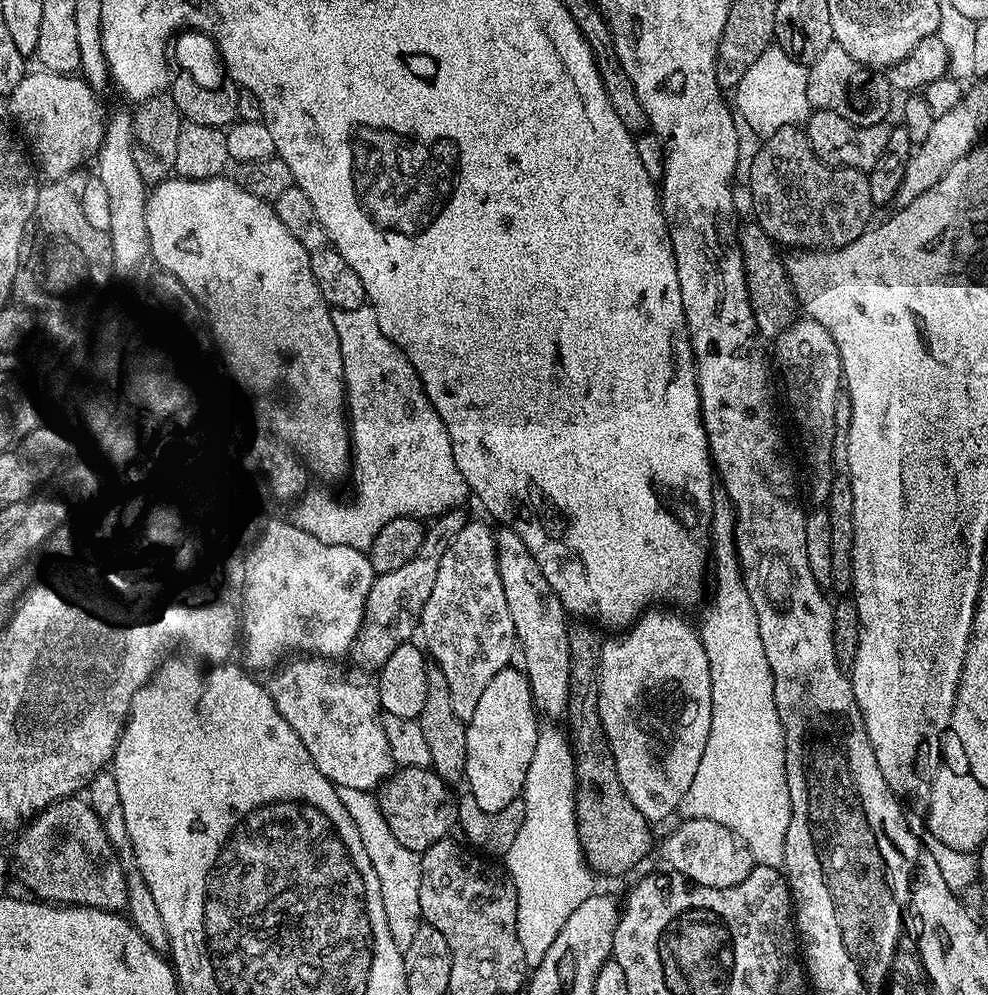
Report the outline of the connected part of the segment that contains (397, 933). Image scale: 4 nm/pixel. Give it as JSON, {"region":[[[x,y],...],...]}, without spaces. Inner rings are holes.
{"region":[[[354,786],[337,788],[336,793],[346,806],[346,814],[358,826],[358,838],[366,846],[366,854],[378,874],[378,886],[382,886],[382,907],[386,909],[386,922],[390,926],[390,938],[400,949],[410,946],[414,934],[418,934],[422,923],[422,902],[418,902],[418,890],[422,886],[420,856],[402,846],[399,835],[390,830],[386,818],[382,818],[379,799],[372,792],[354,790]]]}

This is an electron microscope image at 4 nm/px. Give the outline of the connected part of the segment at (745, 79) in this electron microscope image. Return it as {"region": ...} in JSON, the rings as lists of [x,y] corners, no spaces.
{"region":[[[779,46],[767,48],[758,58],[758,62],[754,62],[754,66],[750,66],[746,74],[742,74],[742,82],[738,82],[734,89],[734,108],[739,119],[748,123],[751,130],[764,138],[783,128],[803,125],[810,115],[806,98],[807,77],[807,67],[789,52]]]}

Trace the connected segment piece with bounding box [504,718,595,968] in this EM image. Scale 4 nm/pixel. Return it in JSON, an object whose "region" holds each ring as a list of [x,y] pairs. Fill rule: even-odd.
{"region":[[[546,718],[537,723],[534,754],[526,772],[521,800],[526,807],[526,818],[510,850],[504,855],[504,868],[515,884],[518,898],[516,929],[518,942],[522,945],[526,962],[530,968],[540,965],[550,945],[558,936],[566,919],[582,906],[586,898],[594,894],[594,874],[585,861],[577,832],[576,818],[576,761],[571,743],[565,731],[556,726],[557,721]]]}

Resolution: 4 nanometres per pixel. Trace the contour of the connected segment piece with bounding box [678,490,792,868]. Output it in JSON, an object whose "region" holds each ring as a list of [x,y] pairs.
{"region":[[[722,490],[712,494],[712,521],[708,527],[710,537],[710,600],[712,605],[704,612],[704,621],[699,621],[700,641],[706,650],[706,662],[710,662],[710,698],[712,699],[712,717],[710,718],[710,738],[706,738],[706,750],[702,750],[702,762],[698,762],[698,771],[694,774],[694,782],[690,782],[690,790],[682,794],[678,812],[684,820],[706,818],[710,822],[718,822],[718,826],[726,826],[750,850],[753,861],[757,865],[765,864],[771,868],[780,868],[784,863],[784,847],[786,846],[786,830],[790,826],[792,807],[790,806],[790,790],[786,774],[786,750],[784,749],[784,731],[778,718],[778,706],[774,706],[774,674],[770,674],[770,662],[766,662],[766,650],[762,650],[762,638],[758,634],[758,618],[754,614],[754,606],[750,602],[750,594],[746,594],[744,575],[740,572],[740,559],[736,549],[736,511],[730,498]]]}

